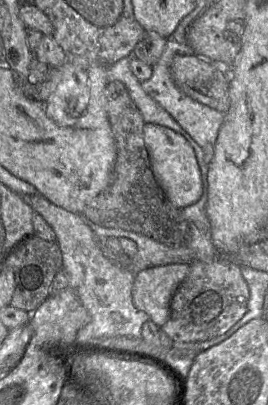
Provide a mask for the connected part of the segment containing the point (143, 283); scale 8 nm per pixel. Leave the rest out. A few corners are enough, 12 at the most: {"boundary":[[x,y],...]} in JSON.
{"boundary":[[186,263],[135,274],[134,304],[161,327]]}

